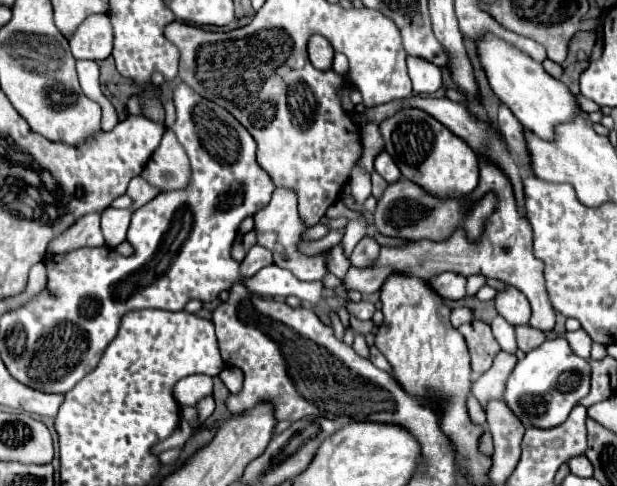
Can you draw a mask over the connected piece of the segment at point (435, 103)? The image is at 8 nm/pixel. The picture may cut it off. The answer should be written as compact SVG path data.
M410 97L404 107L416 107L416 109L420 109L420 111L432 115L436 121L440 121L444 127L448 127L454 135L458 135L462 141L466 141L474 151L484 153L486 157L490 157L490 159L494 159L496 163L500 163L500 167L504 169L504 173L508 175L508 179L510 179L512 185L514 185L514 195L516 195L520 213L524 213L524 193L522 193L522 179L520 179L520 175L518 175L518 167L514 165L512 157L508 155L506 143L504 143L492 129L488 131L488 125L480 123L478 119L474 119L462 103L454 103L454 101L446 99L446 97L442 97L442 99L436 99L436 97Z

